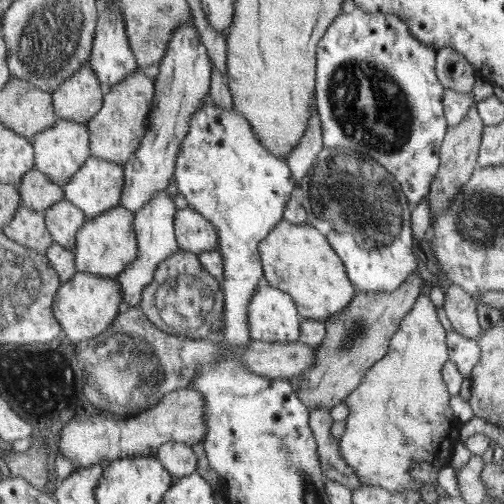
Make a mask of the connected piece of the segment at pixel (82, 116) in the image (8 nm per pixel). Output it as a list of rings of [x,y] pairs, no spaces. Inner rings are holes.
[[[91,63],[67,79],[52,95],[56,115],[61,119],[87,125],[104,108],[104,87]]]

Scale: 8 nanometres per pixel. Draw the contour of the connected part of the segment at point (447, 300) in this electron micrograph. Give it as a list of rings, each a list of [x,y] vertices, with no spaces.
[[[452,285],[443,292],[443,310],[455,333],[469,339],[477,339],[483,332],[478,324],[476,302],[460,286]]]

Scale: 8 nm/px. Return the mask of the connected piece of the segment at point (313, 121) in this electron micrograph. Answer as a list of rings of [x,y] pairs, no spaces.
[[[312,108],[313,116],[309,119],[309,130],[305,131],[305,138],[297,143],[286,163],[292,168],[293,177],[297,181],[296,193],[299,195],[303,186],[301,181],[309,170],[315,166],[319,153],[324,149],[323,125],[318,108]]]

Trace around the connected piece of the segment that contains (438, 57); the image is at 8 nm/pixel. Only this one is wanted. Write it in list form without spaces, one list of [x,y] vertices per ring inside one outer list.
[[[443,47],[435,53],[435,74],[443,88],[467,94],[477,77],[474,67],[455,48]]]

